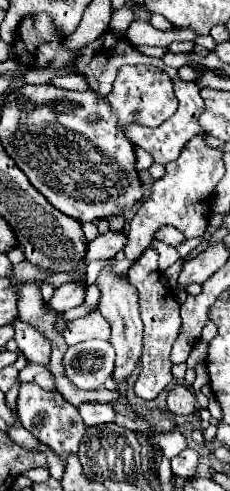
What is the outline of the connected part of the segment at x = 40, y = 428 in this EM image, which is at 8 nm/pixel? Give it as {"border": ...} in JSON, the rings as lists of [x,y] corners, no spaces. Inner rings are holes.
{"border":[[[21,382],[19,398],[17,398],[17,414],[21,418],[21,424],[45,446],[49,446],[57,456],[63,460],[67,454],[77,454],[79,444],[85,436],[85,422],[79,414],[79,410],[69,404],[57,390],[43,390],[37,384]]]}

